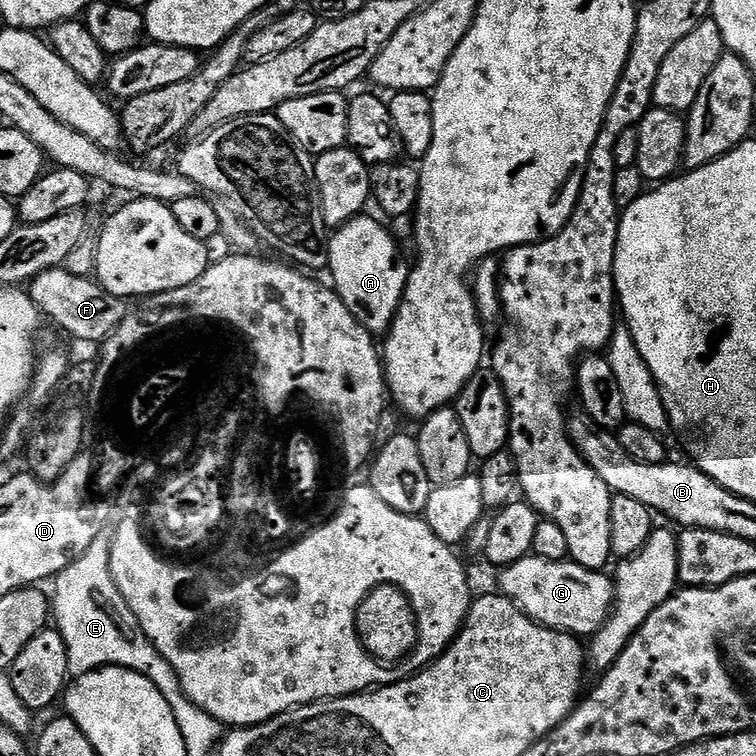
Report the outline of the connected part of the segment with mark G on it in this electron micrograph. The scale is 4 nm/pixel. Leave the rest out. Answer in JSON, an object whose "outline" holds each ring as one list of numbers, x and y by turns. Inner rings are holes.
{"outline":[[531,555,514,562,510,566,499,569,498,575,500,575,499,591,507,596,509,600,513,600,525,616,529,616,542,628,553,628,559,632,571,632,577,638,591,638,607,622,608,615,612,612,613,577,603,571,591,572,586,570,575,564,570,558,562,562,550,562,546,558]]}

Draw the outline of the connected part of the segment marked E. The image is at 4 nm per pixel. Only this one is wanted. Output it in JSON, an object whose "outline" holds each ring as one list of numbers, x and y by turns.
{"outline":[[101,534,82,558,54,577,56,589,50,592,50,608,54,613,54,627,66,642,69,673,78,677,95,668,125,668,150,678,166,694,177,693,180,683,176,672,148,641,134,610,130,610,110,574,111,549,109,537]]}

